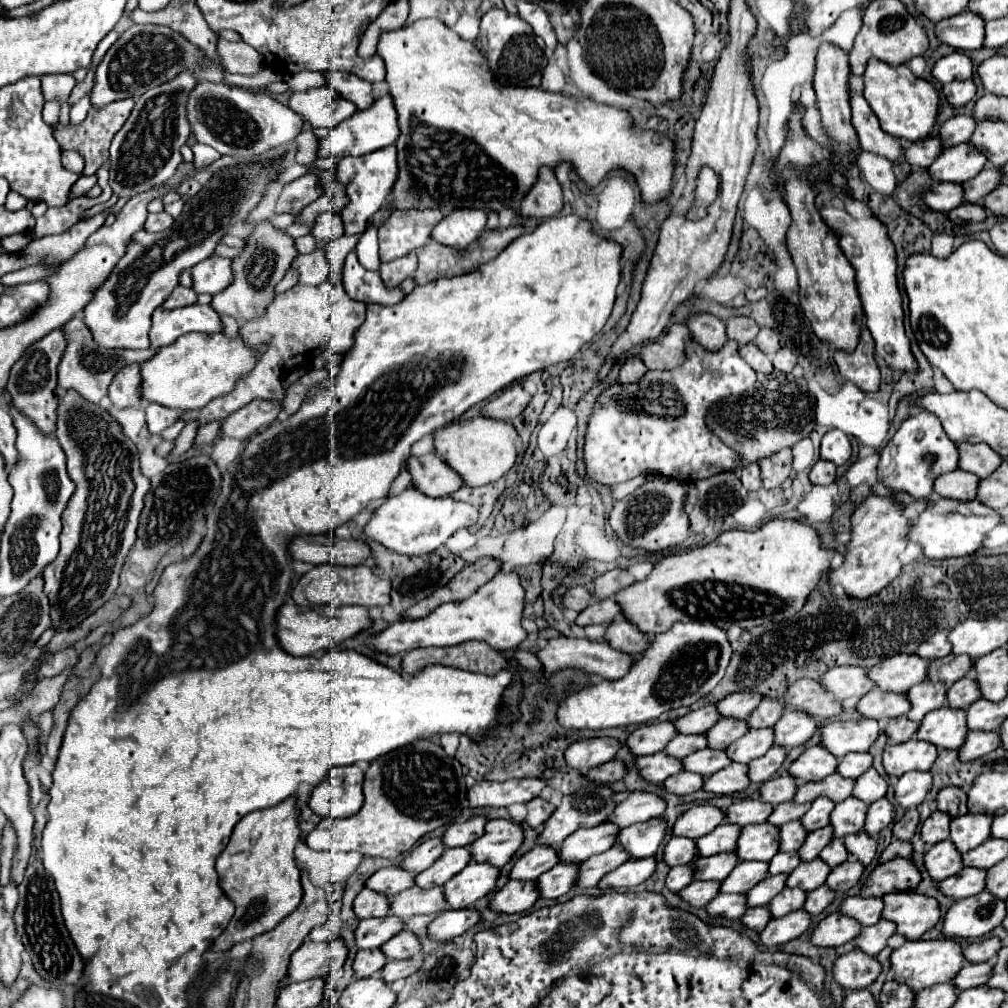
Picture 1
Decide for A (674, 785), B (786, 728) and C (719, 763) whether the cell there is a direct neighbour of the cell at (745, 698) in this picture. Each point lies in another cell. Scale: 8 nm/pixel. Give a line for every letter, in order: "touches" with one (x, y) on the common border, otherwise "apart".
A: apart
B: apart
C: apart

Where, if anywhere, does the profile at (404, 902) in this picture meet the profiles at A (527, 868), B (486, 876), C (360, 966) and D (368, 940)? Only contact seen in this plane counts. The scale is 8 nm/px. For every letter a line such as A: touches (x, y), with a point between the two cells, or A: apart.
A: apart
B: touches (445, 896)
C: apart
D: touches (397, 915)

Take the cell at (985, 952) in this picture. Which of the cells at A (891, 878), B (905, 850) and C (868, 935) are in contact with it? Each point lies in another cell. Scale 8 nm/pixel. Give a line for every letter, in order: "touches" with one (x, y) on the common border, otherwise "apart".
A: apart
B: apart
C: apart

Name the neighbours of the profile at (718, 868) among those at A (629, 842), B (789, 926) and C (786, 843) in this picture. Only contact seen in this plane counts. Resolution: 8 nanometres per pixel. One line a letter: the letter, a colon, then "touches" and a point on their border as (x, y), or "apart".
A: apart
B: apart
C: apart

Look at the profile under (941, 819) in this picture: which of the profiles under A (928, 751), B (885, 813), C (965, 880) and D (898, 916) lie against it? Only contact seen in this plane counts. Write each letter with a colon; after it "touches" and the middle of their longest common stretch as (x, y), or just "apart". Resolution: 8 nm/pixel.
A: apart
B: apart
C: apart
D: apart

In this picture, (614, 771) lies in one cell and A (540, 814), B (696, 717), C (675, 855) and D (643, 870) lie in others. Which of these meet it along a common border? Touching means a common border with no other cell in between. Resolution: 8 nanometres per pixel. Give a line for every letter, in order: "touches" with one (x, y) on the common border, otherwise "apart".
A: apart
B: apart
C: apart
D: apart

